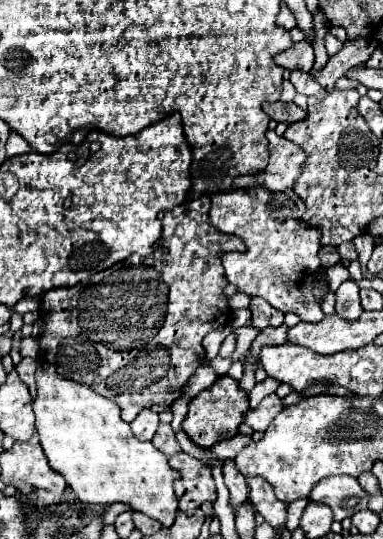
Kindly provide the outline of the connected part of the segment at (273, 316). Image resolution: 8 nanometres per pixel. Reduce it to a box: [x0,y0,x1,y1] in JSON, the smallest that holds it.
[249,297,283,329]

